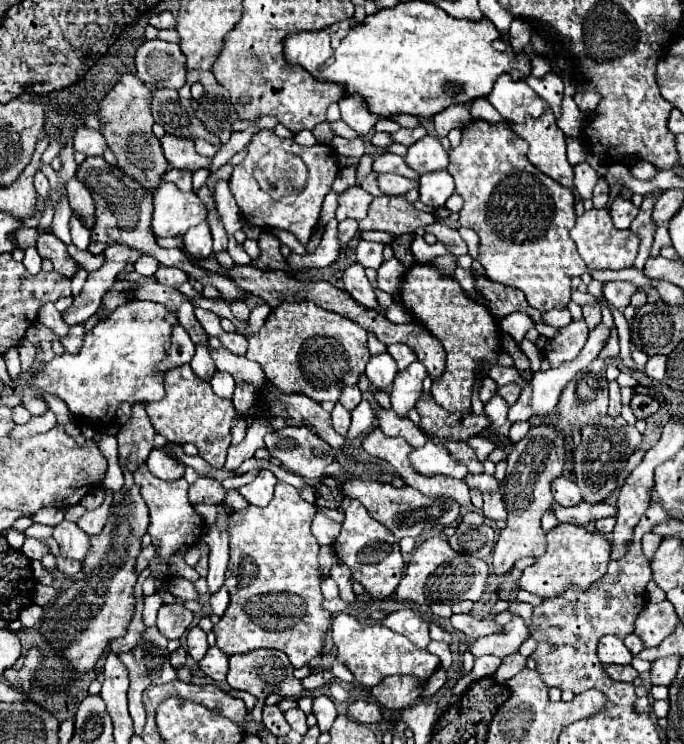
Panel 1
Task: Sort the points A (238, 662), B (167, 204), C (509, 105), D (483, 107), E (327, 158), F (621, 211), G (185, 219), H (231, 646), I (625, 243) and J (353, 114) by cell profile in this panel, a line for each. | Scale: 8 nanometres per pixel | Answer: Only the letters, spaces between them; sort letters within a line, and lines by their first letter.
A
B G
C
D
E
F
H
I
J

